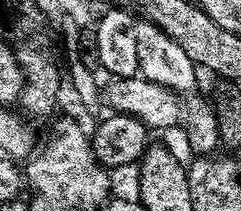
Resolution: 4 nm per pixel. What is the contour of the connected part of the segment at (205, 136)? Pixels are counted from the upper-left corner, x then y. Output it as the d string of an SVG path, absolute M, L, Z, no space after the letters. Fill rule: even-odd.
M145 17L136 18L137 29L133 33L137 36L137 61L139 62L139 75L150 82L159 83L175 92L177 96L185 100L185 109L181 115L182 126L187 126L187 143L195 153L211 153L220 146L219 126L215 120L214 110L210 106L202 105L203 99L195 95L195 74L197 68L189 53L173 41L157 25L153 25ZM187 98L187 101L186 101ZM188 109L188 111L187 111ZM215 147L215 148L214 148Z

